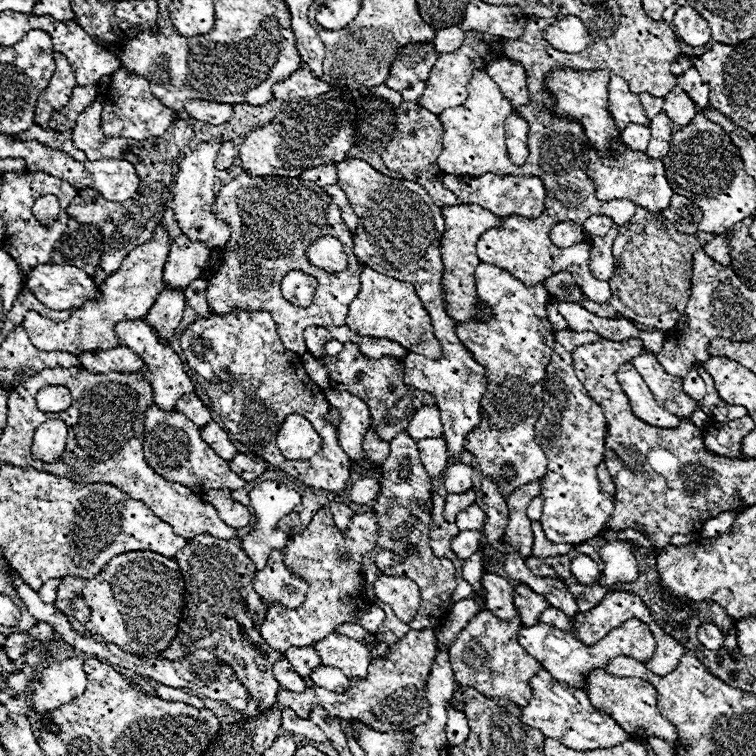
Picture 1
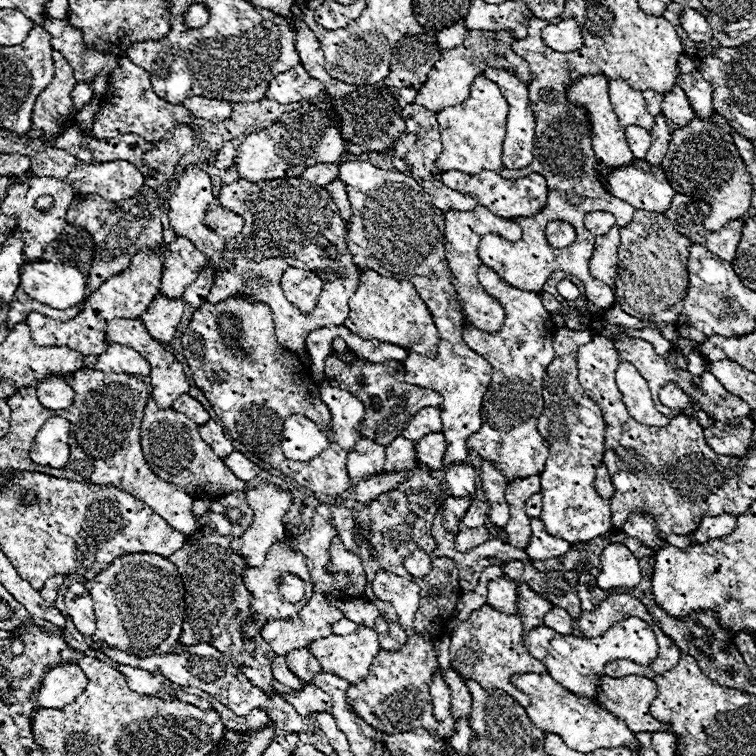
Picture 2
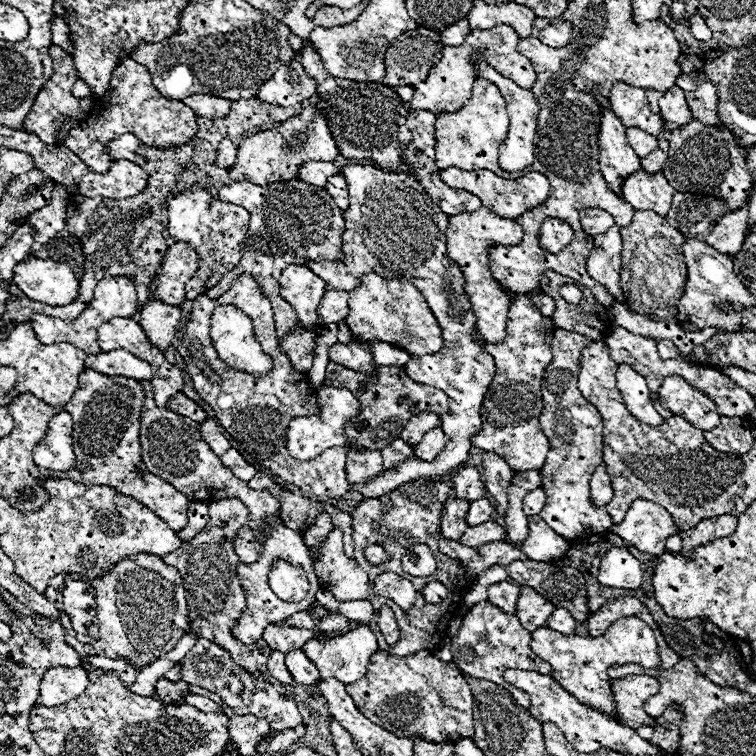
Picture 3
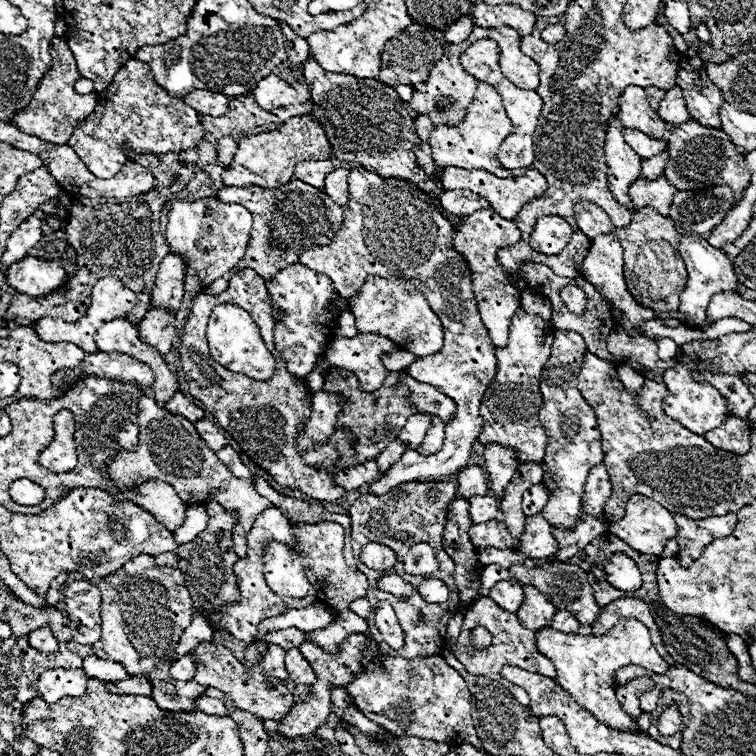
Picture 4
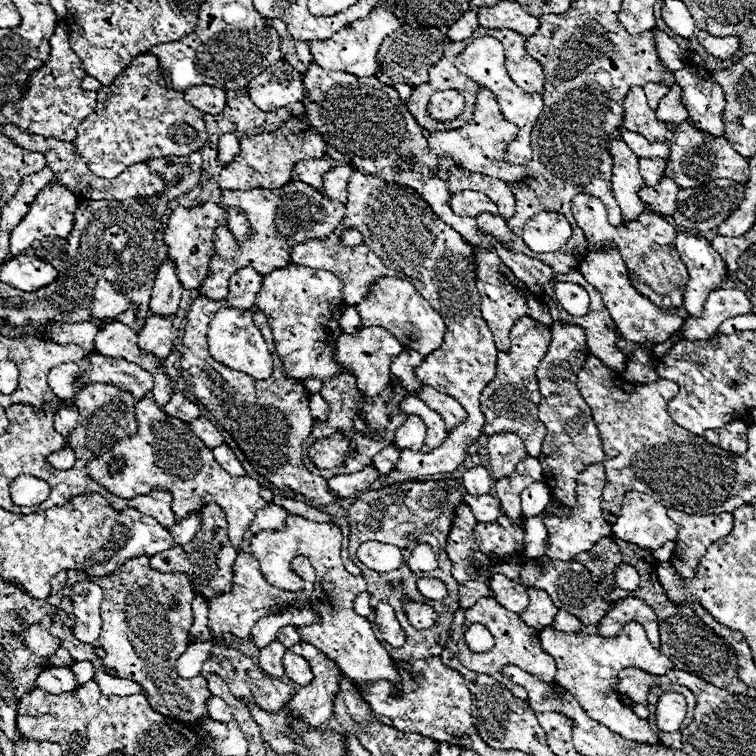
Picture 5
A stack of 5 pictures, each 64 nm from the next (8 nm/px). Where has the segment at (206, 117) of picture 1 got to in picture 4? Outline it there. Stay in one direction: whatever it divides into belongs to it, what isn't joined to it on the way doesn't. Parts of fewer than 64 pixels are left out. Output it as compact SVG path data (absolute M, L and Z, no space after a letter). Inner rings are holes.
M192 90L186 98L186 104L190 104L198 114L208 114L208 116L222 116L226 114L228 108L228 98L218 94L218 92L210 92L210 90Z

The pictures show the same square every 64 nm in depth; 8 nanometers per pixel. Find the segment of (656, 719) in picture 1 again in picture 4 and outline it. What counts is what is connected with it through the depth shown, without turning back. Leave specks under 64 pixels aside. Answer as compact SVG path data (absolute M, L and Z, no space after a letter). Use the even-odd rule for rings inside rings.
M636 678L632 680L630 684L626 686L616 686L616 698L618 702L622 704L622 708L638 720L640 716L640 702L638 702L638 692L644 692L644 690L652 690L654 688L654 682L648 680L648 678Z

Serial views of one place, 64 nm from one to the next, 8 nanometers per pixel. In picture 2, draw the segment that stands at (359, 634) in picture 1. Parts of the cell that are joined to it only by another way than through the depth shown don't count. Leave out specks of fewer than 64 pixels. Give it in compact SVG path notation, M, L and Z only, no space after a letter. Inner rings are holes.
M342 618L342 620L338 620L338 622L332 624L332 632L334 632L334 634L342 634L342 636L352 634L356 628L358 628L358 626L356 626L354 622L350 622L348 618Z

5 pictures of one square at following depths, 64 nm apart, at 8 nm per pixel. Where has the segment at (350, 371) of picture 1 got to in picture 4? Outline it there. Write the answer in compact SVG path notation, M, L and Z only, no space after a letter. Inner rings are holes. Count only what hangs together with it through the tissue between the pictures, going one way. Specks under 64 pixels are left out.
M332 366L322 390L334 392L346 400L342 412L336 418L338 430L334 436L350 438L350 440L354 440L354 444L350 446L350 456L346 454L346 456L342 456L344 460L342 458L338 460L338 470L344 470L346 466L358 466L360 462L376 458L390 442L396 440L398 430L406 424L410 414L428 412L428 414L440 416L446 422L450 422L456 416L456 406L454 406L454 400L450 396L432 388L432 400L430 400L430 384L412 380L406 372L388 372L384 378L384 384L376 392L368 394L368 392L360 390L360 382L352 372L338 368L338 366Z

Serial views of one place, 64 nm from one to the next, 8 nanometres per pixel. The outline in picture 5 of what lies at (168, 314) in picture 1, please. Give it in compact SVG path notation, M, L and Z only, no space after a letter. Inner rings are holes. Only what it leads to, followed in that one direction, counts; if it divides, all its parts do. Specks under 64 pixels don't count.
M152 314L150 318L146 318L146 324L138 334L138 348L142 348L142 352L150 352L152 356L158 356L158 360L166 360L166 356L172 352L170 316Z

